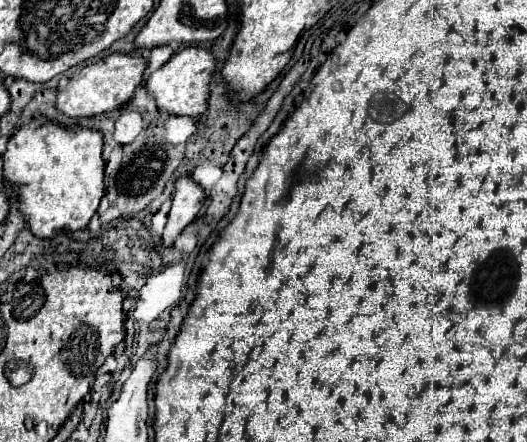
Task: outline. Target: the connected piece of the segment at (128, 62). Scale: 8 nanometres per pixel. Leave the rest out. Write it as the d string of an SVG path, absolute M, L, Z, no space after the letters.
M112 53L92 65L82 67L82 71L78 71L62 91L58 91L56 109L68 117L92 117L116 111L132 99L136 87L142 83L144 69L146 69L144 57Z

